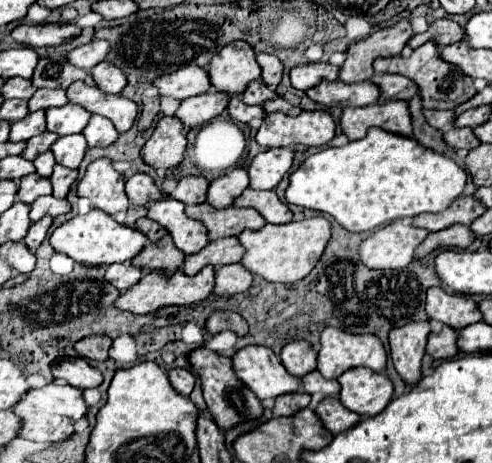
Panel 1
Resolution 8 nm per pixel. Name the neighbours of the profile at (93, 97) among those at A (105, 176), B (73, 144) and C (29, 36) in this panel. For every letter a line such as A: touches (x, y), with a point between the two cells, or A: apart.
A: apart
B: apart
C: apart

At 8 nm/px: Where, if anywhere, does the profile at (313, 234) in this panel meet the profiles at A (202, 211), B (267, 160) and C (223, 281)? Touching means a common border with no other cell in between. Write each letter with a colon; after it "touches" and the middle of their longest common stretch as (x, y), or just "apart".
A: touches (252, 229)
B: apart
C: touches (248, 269)

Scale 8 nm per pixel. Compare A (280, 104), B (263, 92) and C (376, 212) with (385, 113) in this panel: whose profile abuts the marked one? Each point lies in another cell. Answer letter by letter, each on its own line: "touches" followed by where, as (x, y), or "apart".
A: apart
B: apart
C: touches (384, 129)

